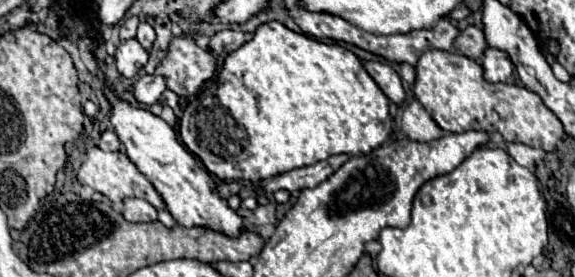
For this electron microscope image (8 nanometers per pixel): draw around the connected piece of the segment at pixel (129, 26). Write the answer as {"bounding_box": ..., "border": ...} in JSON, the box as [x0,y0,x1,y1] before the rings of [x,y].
{"bounding_box":[121,16,139,40],"border":[[[131,16],[121,24],[121,40],[129,40],[135,38],[137,34],[137,24],[139,24],[139,16]]]}

